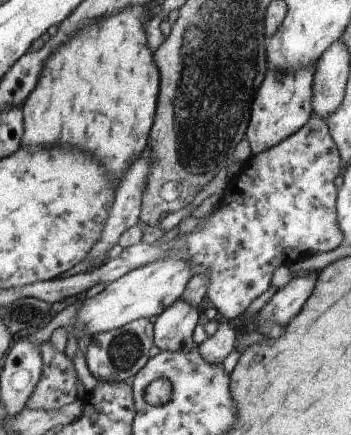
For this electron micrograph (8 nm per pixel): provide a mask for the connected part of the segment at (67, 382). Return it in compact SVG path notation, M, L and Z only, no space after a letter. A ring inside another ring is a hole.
M50 342L40 345L44 366L43 373L27 408L57 411L72 404L79 395L79 379L73 360L64 352L58 351Z

